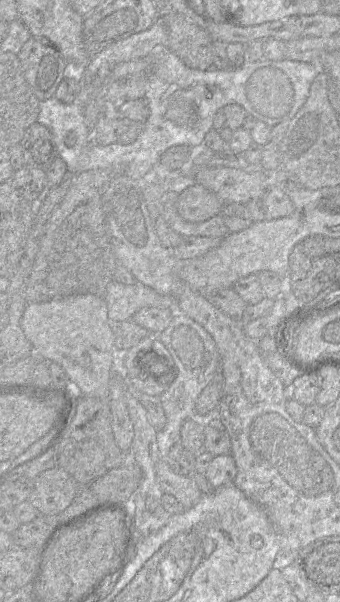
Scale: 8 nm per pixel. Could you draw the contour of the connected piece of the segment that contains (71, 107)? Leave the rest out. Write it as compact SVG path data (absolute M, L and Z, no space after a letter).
M157 45L149 54L154 58L154 71L146 80L145 93L150 113L145 121L144 131L133 143L115 142L107 146L100 146L93 140L93 130L89 131L85 124L84 110L79 102L63 103L54 96L40 101L37 122L52 132L58 155L66 163L69 175L88 170L113 170L116 172L115 175L126 175L138 180L145 176L158 163L160 156L172 146L187 145L197 150L201 149L206 133L213 128L215 114L228 104L241 105L258 121L270 126L290 121L306 102L311 84L321 71L318 65L312 63L288 59L272 61L266 58L247 63L239 68L198 70L188 67L164 45Z

